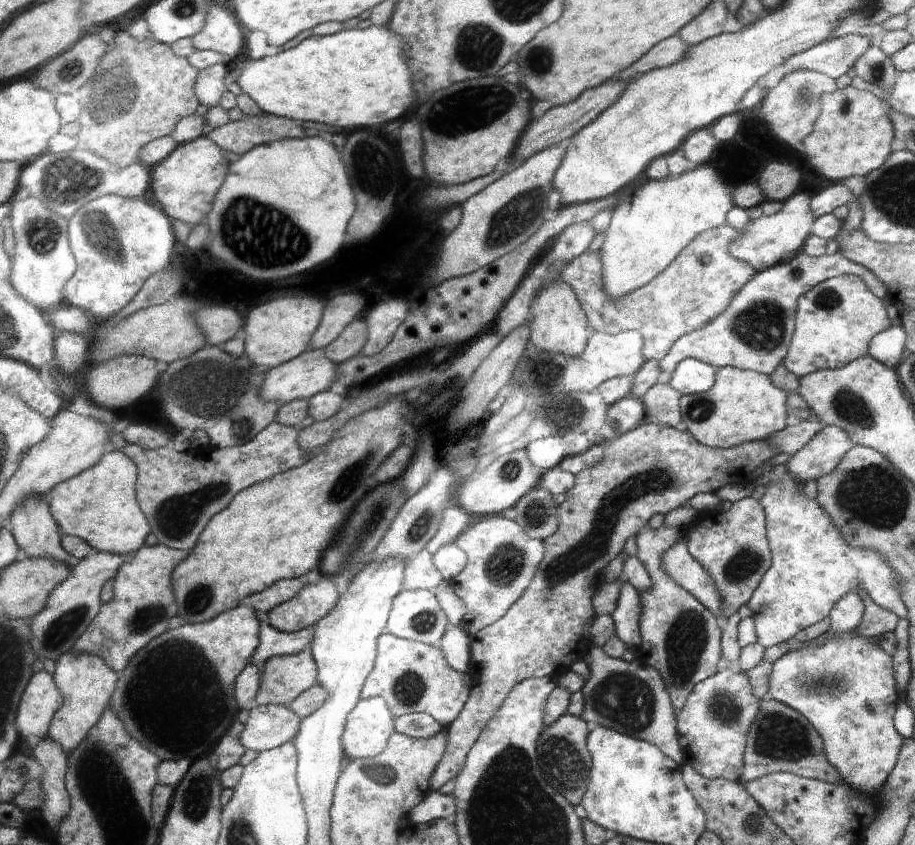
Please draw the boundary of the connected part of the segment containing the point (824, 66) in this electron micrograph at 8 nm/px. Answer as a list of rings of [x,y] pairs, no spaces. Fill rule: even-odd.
[[[850,34],[822,41],[802,54],[794,55],[793,59],[786,59],[784,74],[809,70],[836,80],[853,68],[854,62],[868,50],[870,44],[870,38]]]

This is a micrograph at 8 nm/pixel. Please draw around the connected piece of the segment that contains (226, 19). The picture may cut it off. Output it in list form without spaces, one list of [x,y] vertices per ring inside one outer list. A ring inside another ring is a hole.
[[[212,4],[206,26],[193,39],[197,49],[218,51],[234,60],[245,51],[244,36],[236,14],[230,8]]]

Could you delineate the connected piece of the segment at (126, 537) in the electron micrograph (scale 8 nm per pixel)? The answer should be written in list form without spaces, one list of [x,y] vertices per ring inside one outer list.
[[[110,449],[100,464],[62,482],[51,493],[51,510],[61,525],[61,532],[83,538],[95,552],[133,557],[146,546],[152,534],[150,519],[146,518],[138,496],[139,479],[138,464],[126,452]]]

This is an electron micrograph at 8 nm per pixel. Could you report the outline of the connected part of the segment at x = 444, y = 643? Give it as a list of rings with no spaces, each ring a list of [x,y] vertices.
[[[448,625],[438,646],[448,666],[456,672],[467,672],[471,659],[471,636],[461,625]]]

